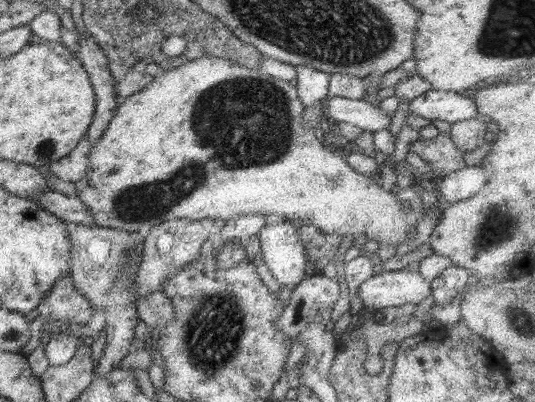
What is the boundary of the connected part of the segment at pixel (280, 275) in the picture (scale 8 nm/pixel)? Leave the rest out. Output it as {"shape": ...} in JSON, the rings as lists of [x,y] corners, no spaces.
{"shape":[[[273,219],[259,232],[261,257],[280,284],[293,290],[307,277],[308,256],[295,226]]]}

